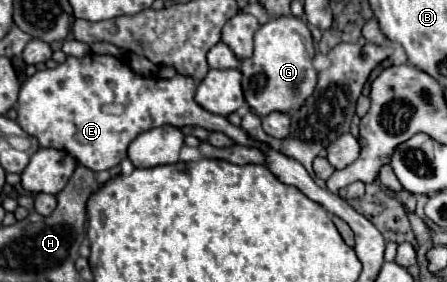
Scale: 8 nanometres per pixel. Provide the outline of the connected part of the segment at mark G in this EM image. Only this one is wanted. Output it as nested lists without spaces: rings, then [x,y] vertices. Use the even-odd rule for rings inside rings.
[[[278,17],[268,21],[254,35],[254,55],[250,59],[244,59],[240,65],[246,103],[260,117],[266,117],[274,111],[286,115],[300,111],[300,107],[314,93],[318,83],[318,73],[312,65],[312,59],[314,41],[302,19]]]

